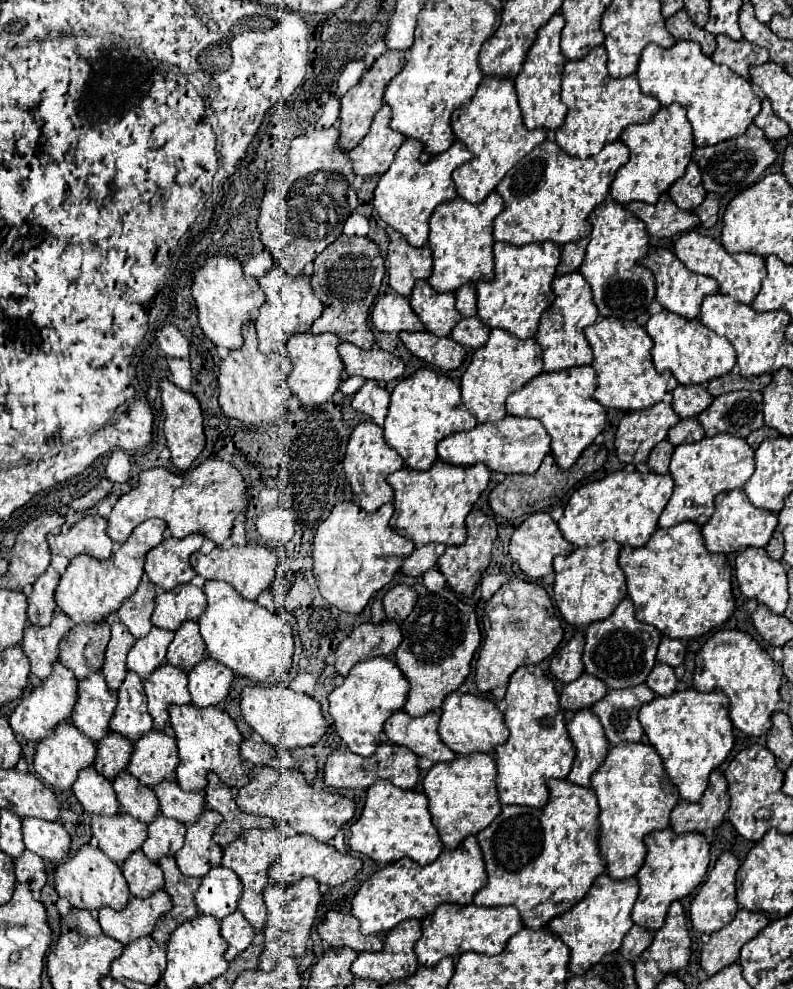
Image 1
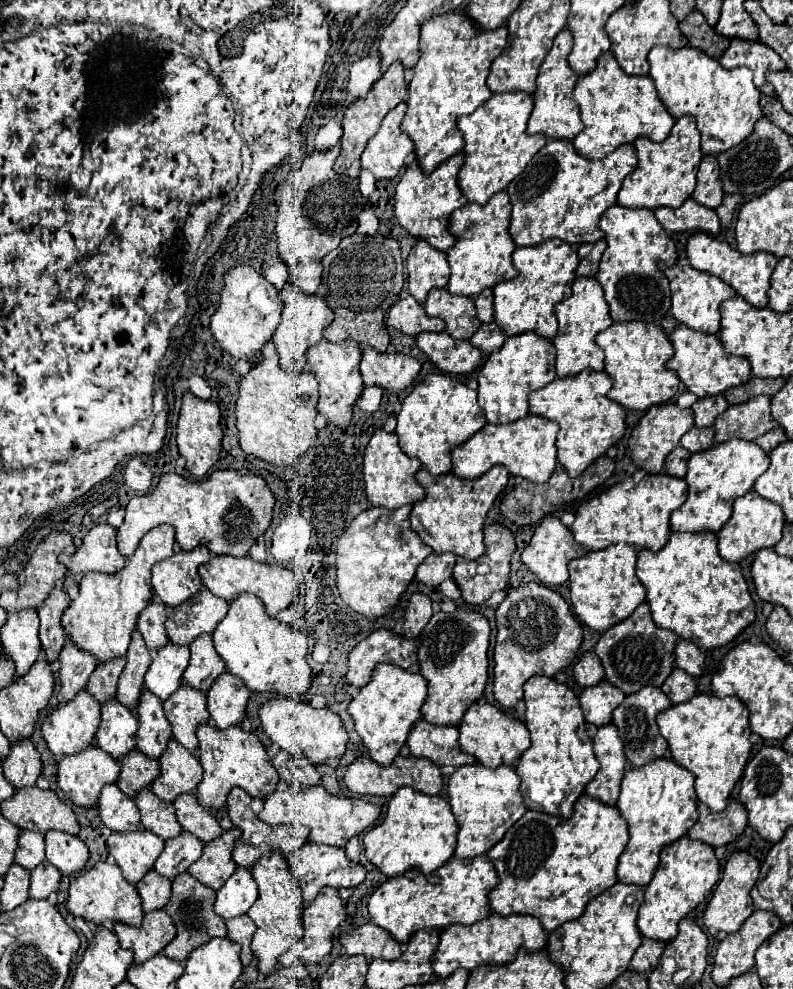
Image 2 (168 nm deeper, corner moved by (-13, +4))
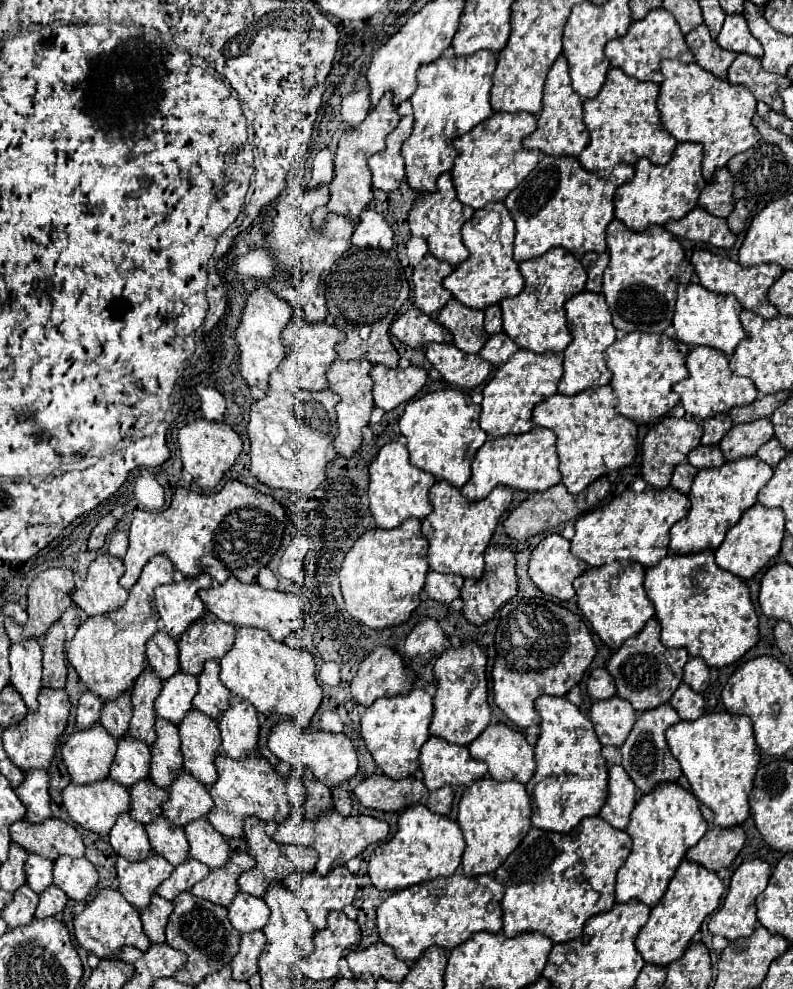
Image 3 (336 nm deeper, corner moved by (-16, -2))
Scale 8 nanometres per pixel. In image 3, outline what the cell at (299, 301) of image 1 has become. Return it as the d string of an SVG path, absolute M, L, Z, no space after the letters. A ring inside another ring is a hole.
M294 316L292 322L288 324L288 328L284 330L282 338L288 346L288 358L284 360L280 370L286 376L288 386L290 388L300 388L300 390L310 390L310 392L326 390L328 388L326 370L336 360L336 350L334 348L340 340L344 340L344 332L340 332L338 328L328 326L324 322L318 324L318 326L308 326L304 322L304 316Z

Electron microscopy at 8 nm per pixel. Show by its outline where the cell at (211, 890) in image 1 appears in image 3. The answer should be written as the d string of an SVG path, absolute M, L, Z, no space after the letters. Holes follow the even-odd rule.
M236 894L234 902L228 908L228 918L240 934L262 930L270 918L270 908L262 898L248 898L246 894Z

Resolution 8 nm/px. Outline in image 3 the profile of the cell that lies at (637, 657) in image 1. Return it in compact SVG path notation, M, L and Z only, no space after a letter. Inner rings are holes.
M652 618L638 636L628 638L628 642L624 642L620 650L612 654L608 662L608 670L616 680L618 696L628 700L634 706L634 710L644 712L670 702L674 690L682 684L682 670L686 660L688 660L688 652L684 648L668 650L662 646L660 622Z

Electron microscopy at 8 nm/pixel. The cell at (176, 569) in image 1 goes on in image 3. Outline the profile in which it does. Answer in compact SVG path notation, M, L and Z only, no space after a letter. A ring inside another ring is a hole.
M196 576L196 578L184 578L182 582L172 582L168 586L156 588L154 594L156 610L160 614L164 632L168 636L180 640L180 636L188 630L188 626L202 618L204 604L198 592L210 586L212 586L212 578Z

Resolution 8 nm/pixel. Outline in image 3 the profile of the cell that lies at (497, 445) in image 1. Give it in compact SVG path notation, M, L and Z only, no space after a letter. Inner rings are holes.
M532 428L528 434L490 438L478 450L472 462L472 478L460 488L466 500L484 500L496 486L508 486L512 490L542 492L560 482L560 460L556 452L556 436L548 428Z

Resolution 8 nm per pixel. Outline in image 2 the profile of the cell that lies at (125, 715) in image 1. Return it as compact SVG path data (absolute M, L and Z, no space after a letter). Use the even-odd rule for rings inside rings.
M149 688L141 690L135 714L139 722L139 728L135 732L137 750L145 752L151 758L159 758L161 750L165 750L171 738L171 726L163 714L161 700L149 692Z

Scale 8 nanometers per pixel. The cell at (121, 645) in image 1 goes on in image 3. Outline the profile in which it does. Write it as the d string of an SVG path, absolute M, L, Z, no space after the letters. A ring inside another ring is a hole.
M146 668L144 674L140 674L140 678L136 680L136 686L132 688L134 716L130 722L130 736L146 742L148 746L152 746L156 740L154 700L158 698L160 690L162 690L162 684L156 678L156 674L152 674L150 668Z

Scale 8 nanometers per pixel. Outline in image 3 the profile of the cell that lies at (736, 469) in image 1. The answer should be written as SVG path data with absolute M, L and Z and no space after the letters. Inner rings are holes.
M740 458L736 462L726 462L716 470L700 470L692 482L688 494L692 508L686 518L676 522L670 530L670 550L676 554L696 554L700 550L716 550L726 532L740 520L740 516L756 504L756 494L768 484L774 470L760 462L760 458Z

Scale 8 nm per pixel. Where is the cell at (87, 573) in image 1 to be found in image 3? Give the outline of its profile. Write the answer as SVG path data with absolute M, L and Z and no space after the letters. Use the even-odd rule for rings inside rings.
M156 556L144 566L140 580L130 590L130 598L124 608L114 614L88 618L68 642L66 658L76 670L78 680L102 700L116 700L128 692L136 678L142 674L146 664L146 644L158 632L158 614L154 608L154 590L174 580L174 566L164 558Z

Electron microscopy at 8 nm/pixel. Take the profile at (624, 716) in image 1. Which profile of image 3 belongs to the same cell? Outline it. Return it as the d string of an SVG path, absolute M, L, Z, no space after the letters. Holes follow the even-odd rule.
M664 704L656 710L646 710L644 714L638 716L636 726L632 728L630 736L626 738L624 746L620 748L622 752L622 768L626 770L626 774L632 778L632 782L636 784L636 788L640 790L640 794L650 794L658 784L666 784L666 782L678 782L680 778L680 764L676 762L676 758L670 754L668 746L666 746L666 738L664 732L674 726L676 722L680 722L676 710L672 710L670 704Z

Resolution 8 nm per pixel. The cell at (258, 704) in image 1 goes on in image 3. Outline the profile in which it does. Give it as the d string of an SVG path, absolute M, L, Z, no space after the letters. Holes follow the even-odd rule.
M284 720L278 722L272 728L270 740L268 740L268 748L278 756L278 760L288 762L290 766L296 768L310 768L314 772L314 776L328 788L334 788L342 782L348 782L356 776L358 772L358 758L356 758L356 748L352 744L350 738L346 738L344 734L330 734L330 732L312 732L312 730L298 730L294 726L294 722Z

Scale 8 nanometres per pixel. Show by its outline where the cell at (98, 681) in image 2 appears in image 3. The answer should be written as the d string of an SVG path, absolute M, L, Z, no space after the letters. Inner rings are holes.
M124 694L120 702L106 702L102 710L102 726L116 738L124 738L128 734L132 718L132 704L130 704L130 694Z

